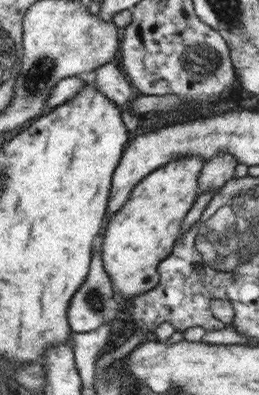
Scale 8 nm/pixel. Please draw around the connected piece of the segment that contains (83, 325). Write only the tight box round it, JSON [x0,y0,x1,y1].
[69,241,118,332]

